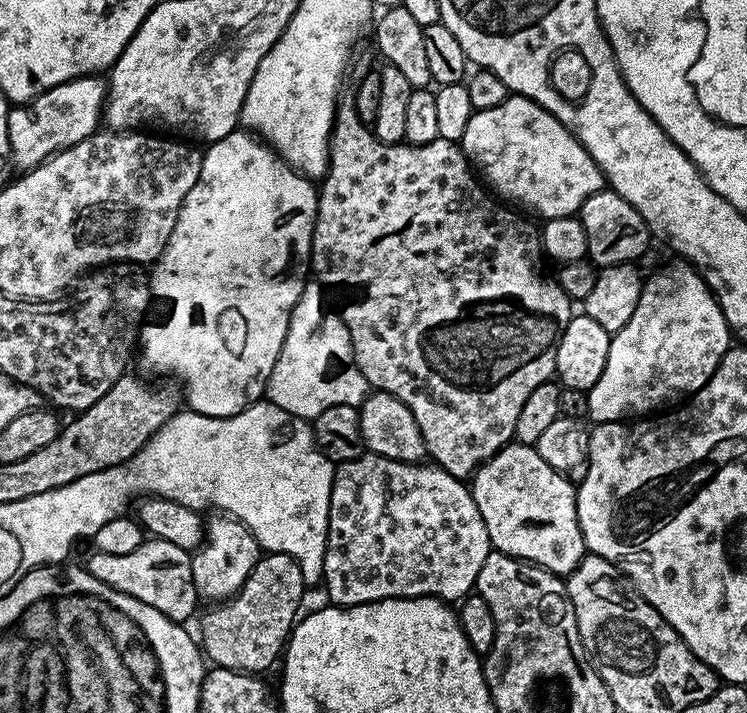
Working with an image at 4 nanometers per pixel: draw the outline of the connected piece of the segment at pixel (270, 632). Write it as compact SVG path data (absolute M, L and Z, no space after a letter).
M269 552L261 555L260 561L254 566L250 578L246 578L240 591L231 600L209 607L212 609L201 618L198 640L202 645L205 657L218 668L229 668L235 672L249 674L264 674L264 671L275 660L277 663L281 659L288 637L292 635L293 627L298 619L298 602L302 602L305 587L304 575L298 562L294 562L294 558L281 552Z

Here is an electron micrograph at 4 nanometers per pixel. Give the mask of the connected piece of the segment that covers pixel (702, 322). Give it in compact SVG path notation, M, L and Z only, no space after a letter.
M679 263L672 264L669 268L661 267L657 276L647 277L630 322L626 322L626 326L622 326L622 330L612 336L606 370L602 370L602 378L598 378L598 382L594 382L594 386L587 391L589 421L609 424L615 420L628 422L633 418L651 417L691 397L692 393L706 386L706 382L728 353L730 329L716 293L708 287L708 281L692 264Z

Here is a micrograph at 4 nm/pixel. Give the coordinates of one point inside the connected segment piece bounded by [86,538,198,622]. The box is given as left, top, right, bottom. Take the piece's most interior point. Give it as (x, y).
(158, 573)

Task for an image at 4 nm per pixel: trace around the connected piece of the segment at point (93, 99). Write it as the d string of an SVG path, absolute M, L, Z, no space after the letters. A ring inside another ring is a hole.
M99 75L79 76L77 80L62 82L27 104L17 104L8 110L8 137L11 163L20 170L36 168L56 152L66 150L97 132L102 124L104 101L109 85Z

